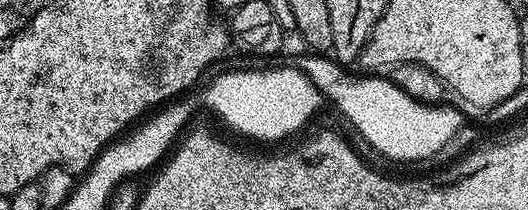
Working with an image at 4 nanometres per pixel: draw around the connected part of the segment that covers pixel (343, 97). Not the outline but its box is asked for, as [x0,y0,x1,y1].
[292,52,464,162]

